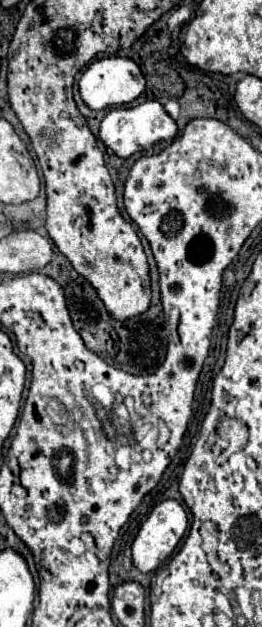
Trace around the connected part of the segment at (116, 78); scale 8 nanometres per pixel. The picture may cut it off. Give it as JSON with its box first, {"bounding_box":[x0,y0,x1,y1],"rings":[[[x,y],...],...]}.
{"bounding_box":[79,57,145,111],"rings":[[[105,57],[89,65],[89,69],[79,79],[79,93],[83,103],[93,109],[101,111],[111,105],[123,105],[135,101],[145,91],[145,79],[141,75],[141,69],[135,61],[127,57]]]}

